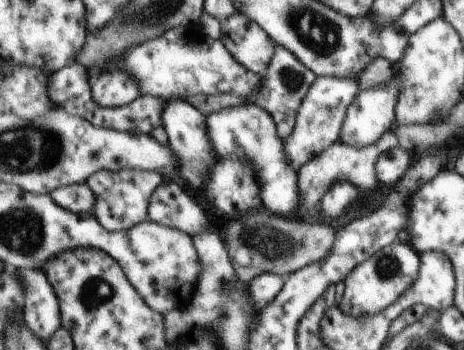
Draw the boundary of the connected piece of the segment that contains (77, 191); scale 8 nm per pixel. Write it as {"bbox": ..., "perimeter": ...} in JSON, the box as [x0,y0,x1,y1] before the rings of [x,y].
{"bbox":[48,183,97,214],"perimeter":[[[86,183],[58,187],[48,195],[60,206],[65,207],[66,210],[74,211],[76,214],[92,213],[97,204],[94,190]]]}

